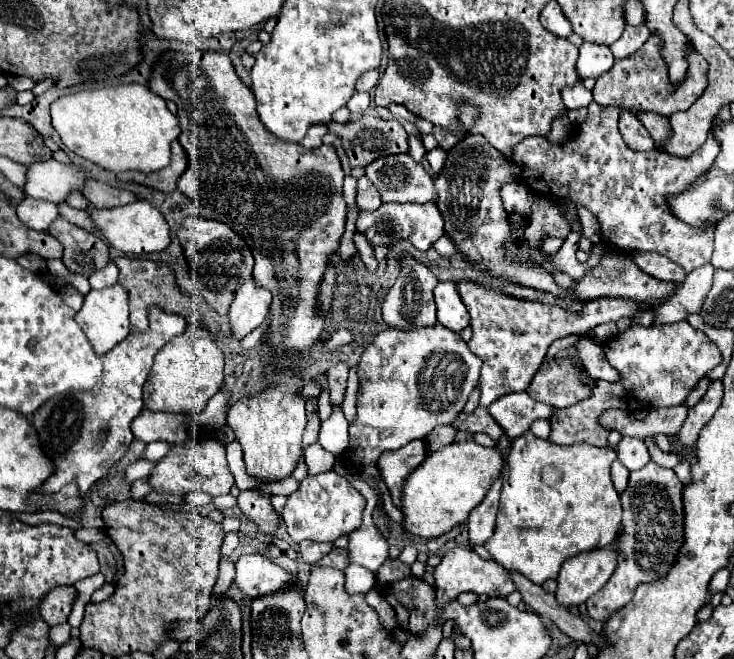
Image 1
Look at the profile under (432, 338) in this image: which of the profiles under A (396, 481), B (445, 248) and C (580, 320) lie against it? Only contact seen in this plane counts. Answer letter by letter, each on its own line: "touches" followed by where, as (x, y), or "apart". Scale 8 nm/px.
A: touches (390, 450)
B: apart
C: touches (480, 359)

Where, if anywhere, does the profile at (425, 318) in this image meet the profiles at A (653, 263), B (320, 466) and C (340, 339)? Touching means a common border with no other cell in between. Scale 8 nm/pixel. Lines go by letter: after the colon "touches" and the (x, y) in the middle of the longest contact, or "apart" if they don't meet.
A: apart
B: apart
C: apart

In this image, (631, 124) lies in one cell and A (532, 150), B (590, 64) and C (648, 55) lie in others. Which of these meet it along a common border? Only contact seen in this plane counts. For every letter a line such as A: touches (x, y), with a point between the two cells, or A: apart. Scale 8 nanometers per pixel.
A: touches (625, 141)
B: apart
C: touches (628, 111)

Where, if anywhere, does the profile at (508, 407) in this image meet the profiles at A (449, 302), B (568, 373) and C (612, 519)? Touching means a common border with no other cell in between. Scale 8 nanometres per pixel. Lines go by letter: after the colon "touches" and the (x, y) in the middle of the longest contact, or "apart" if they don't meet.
A: apart
B: touches (540, 401)
C: touches (519, 435)

